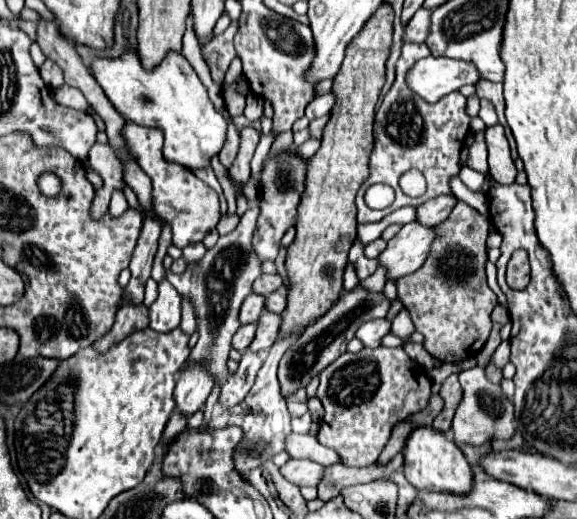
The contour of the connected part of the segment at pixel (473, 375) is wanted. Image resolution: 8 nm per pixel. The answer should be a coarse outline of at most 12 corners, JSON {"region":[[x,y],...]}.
{"region":[[483,368],[459,374],[455,444],[513,436],[513,404]]}

